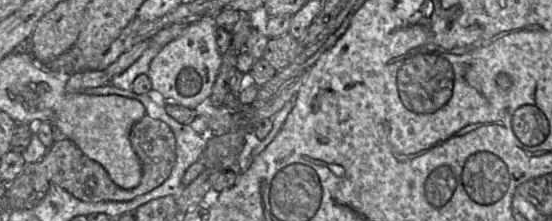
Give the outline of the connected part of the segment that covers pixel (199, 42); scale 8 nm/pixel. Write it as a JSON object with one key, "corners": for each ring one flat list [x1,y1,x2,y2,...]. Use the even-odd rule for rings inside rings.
{"corners":[[204,17,189,24,180,37,161,47,152,59,147,73,152,90,161,94,166,101,176,102,190,109,197,108,210,97,222,64,222,54,216,43,216,28,214,18]]}

